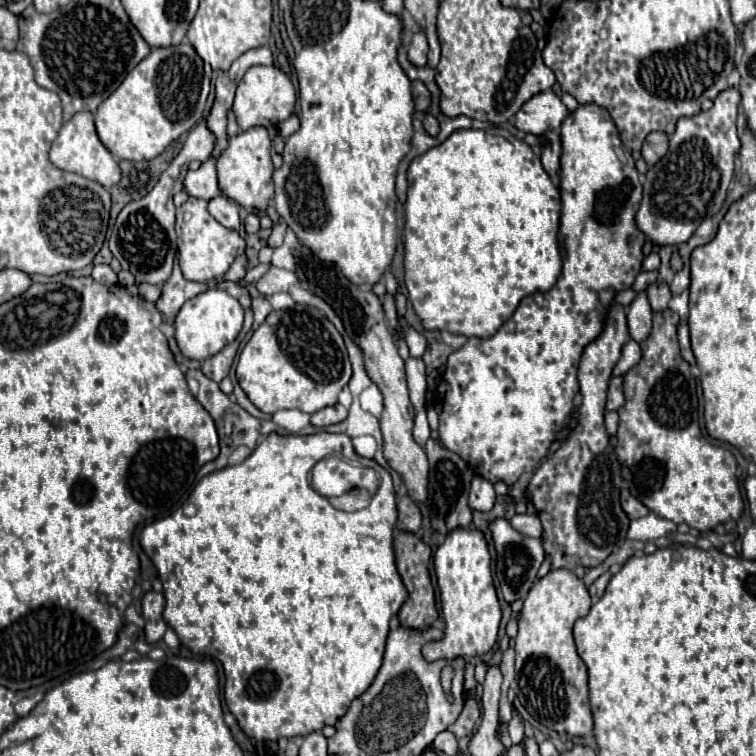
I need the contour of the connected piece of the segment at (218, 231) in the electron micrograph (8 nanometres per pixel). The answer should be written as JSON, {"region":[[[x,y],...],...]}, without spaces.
{"region":[[[189,197],[181,207],[183,207],[183,225],[179,235],[179,265],[185,279],[203,283],[209,279],[223,277],[229,265],[235,261],[235,257],[245,251],[243,237],[237,231],[229,231],[227,227],[221,227],[221,223],[217,223],[209,215],[203,199]]]}

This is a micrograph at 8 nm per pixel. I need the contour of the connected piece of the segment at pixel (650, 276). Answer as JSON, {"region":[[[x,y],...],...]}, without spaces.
{"region":[[[641,271],[636,277],[632,288],[637,291],[645,291],[647,287],[658,278],[658,271]]]}

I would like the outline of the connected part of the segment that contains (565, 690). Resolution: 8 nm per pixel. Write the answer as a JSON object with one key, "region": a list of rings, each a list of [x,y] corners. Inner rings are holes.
{"region":[[[553,569],[543,579],[539,579],[527,593],[519,617],[519,633],[515,637],[515,693],[519,703],[527,713],[559,735],[569,737],[587,737],[593,733],[593,717],[589,707],[589,689],[587,689],[587,667],[577,655],[573,641],[573,623],[579,617],[585,617],[591,607],[591,597],[585,583],[569,569]]]}

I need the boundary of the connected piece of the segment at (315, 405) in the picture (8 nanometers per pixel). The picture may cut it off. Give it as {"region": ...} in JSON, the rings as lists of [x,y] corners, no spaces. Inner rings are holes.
{"region":[[[297,303],[287,311],[271,311],[243,347],[237,379],[251,403],[263,413],[299,409],[315,413],[337,403],[339,391],[351,379],[351,363],[341,333],[315,307]]]}

